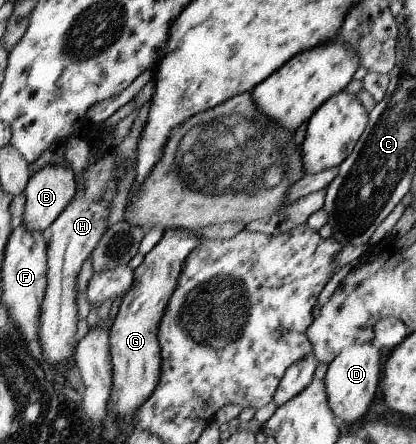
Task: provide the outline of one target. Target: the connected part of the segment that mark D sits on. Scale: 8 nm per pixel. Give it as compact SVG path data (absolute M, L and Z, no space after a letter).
M374 342L355 343L355 345L351 345L351 349L343 349L328 365L323 379L325 389L327 389L327 403L338 422L350 425L359 419L365 419L370 412L379 381L382 379L383 360L382 351Z

